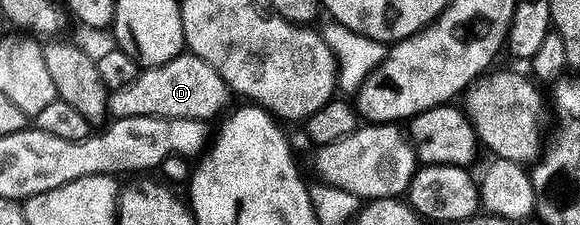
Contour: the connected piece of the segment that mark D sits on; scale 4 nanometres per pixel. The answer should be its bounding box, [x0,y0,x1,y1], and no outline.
[109,54,233,123]

